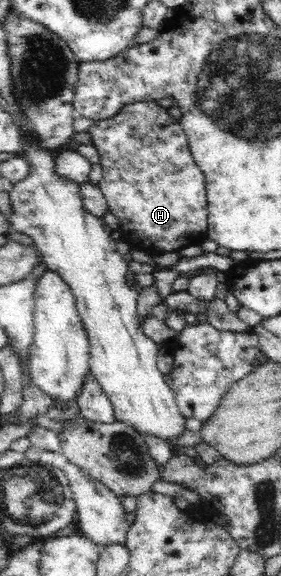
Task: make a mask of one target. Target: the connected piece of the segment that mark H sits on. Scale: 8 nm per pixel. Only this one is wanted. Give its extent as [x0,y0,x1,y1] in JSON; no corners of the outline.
[88,100,208,254]

